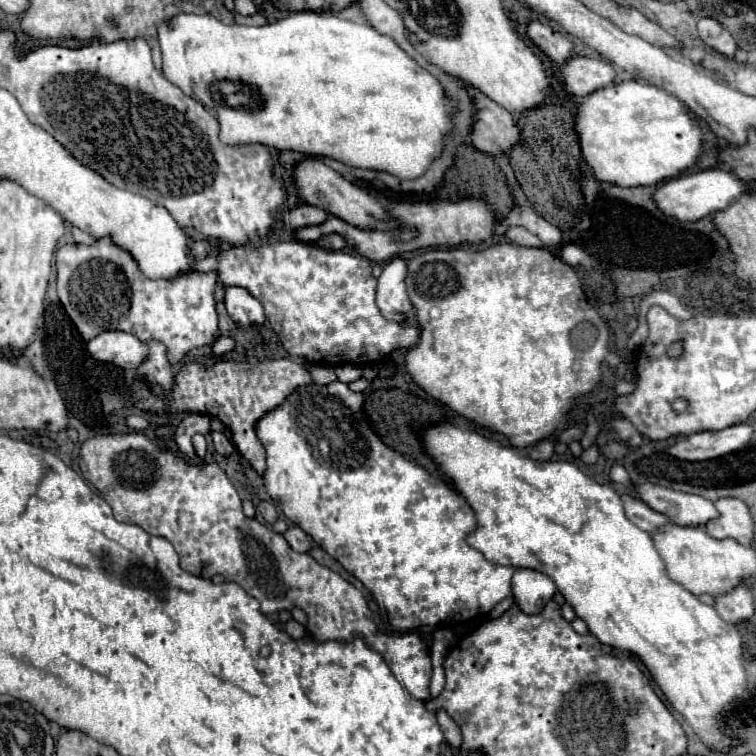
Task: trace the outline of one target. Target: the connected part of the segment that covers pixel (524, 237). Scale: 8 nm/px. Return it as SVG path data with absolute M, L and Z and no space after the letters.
M521 226L510 227L505 236L512 243L521 246L534 248L540 248L543 246L543 243L537 236L531 234L527 229Z

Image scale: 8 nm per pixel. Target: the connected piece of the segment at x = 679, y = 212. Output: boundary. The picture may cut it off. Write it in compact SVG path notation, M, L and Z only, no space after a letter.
M717 167L717 169L699 171L691 175L679 175L675 179L661 183L653 193L653 201L665 215L671 215L683 221L699 221L707 215L713 215L715 211L727 209L731 203L735 203L741 197L741 193L747 187L755 187L755 183L743 183L725 167Z

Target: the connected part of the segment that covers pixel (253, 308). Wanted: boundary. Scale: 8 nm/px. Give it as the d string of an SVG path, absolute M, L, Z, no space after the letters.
M225 287L225 307L231 319L239 325L259 325L265 321L263 305L243 287Z

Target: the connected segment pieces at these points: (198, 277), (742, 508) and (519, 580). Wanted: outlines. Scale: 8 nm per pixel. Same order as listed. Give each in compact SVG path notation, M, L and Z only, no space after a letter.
M101 237L93 245L79 243L63 245L57 249L55 261L59 301L85 341L93 339L103 331L125 331L135 335L143 343L159 339L159 343L165 343L167 357L171 359L171 363L179 363L191 349L211 345L217 339L217 311L215 311L217 277L211 273L189 271L173 279L149 279L139 271L139 265L135 263L133 255L115 245L111 237Z
M719 499L715 501L719 511L717 519L711 519L705 527L715 539L735 539L737 543L751 545L753 541L753 517L749 507L741 499Z
M517 569L513 575L513 597L525 613L539 613L555 595L555 583L533 569Z

